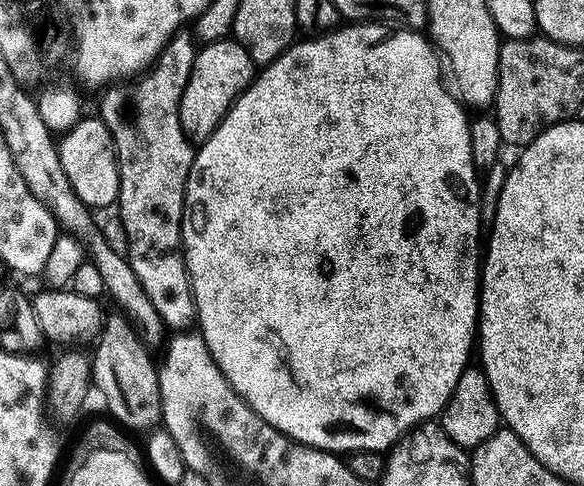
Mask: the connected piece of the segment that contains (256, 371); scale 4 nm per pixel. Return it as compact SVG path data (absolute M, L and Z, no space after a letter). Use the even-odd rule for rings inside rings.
M364 19L359 23L344 23L339 27L319 35L309 36L308 41L297 40L288 46L276 60L263 66L255 74L254 80L239 99L230 107L230 111L222 119L219 127L206 138L195 150L192 166L188 172L188 182L184 188L184 214L180 224L180 244L184 254L184 266L188 269L188 277L192 281L192 294L196 300L196 321L198 332L204 338L206 347L218 363L222 375L234 387L244 402L246 402L266 423L270 423L287 437L301 441L303 445L313 445L315 449L327 449L337 455L351 455L365 449L377 451L391 450L392 446L405 433L433 420L435 415L443 414L450 395L462 371L469 368L468 356L474 353L474 338L478 333L478 314L480 311L480 275L482 272L482 233L480 227L480 200L482 185L476 176L478 170L470 155L470 117L466 112L459 96L451 88L444 86L446 73L442 68L442 57L435 44L423 32L411 27L400 27L397 33L391 33L384 25L375 25L375 20Z

